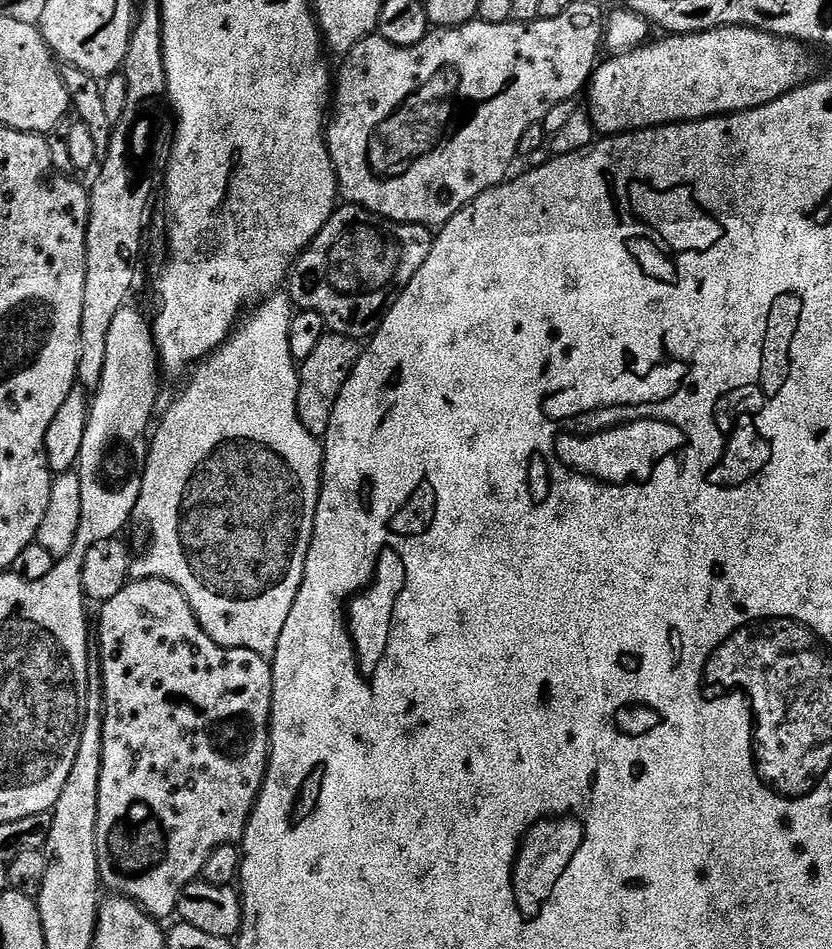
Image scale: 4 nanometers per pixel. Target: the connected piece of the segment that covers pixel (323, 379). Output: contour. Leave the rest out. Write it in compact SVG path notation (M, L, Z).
M328 330L314 346L314 350L310 350L310 358L299 365L298 418L312 436L322 438L326 430L330 430L334 402L338 402L338 394L342 394L342 386L346 386L346 378L350 378L361 351L361 345L352 337Z

